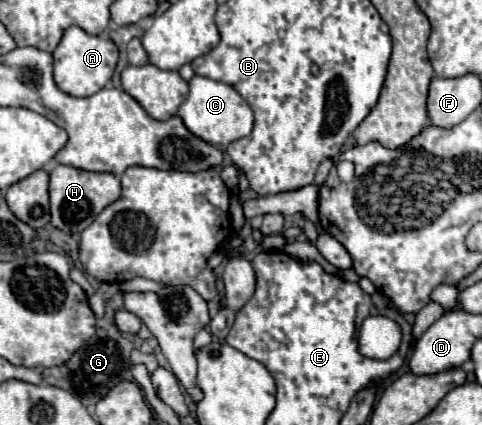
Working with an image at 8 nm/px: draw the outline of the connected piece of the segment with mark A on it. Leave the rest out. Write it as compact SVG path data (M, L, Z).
M70 26L62 36L62 42L54 50L56 86L70 96L92 96L110 82L116 62L118 62L118 46L110 38L92 36L78 26Z

